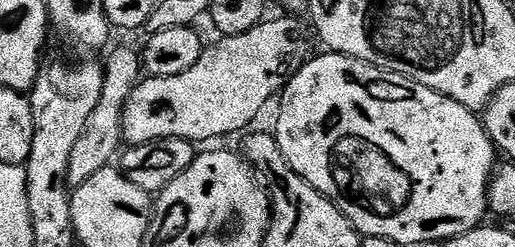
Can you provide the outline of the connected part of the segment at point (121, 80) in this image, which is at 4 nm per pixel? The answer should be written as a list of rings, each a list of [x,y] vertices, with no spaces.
[[[120,46],[109,56],[104,71],[102,100],[98,100],[98,108],[94,108],[90,120],[86,120],[86,128],[82,136],[78,136],[78,144],[74,144],[74,153],[70,155],[69,187],[75,188],[86,184],[86,180],[90,180],[94,172],[109,169],[114,159],[121,153],[124,136],[124,105],[128,103],[132,89],[141,78],[142,54],[139,49],[131,50],[128,46]]]

